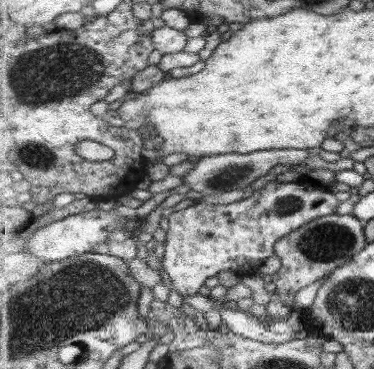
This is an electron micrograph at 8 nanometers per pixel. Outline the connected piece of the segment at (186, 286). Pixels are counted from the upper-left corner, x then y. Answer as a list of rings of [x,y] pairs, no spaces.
[[[273,180],[263,189],[256,191],[250,198],[238,202],[223,205],[202,201],[195,203],[194,206],[179,210],[169,217],[171,226],[165,241],[164,268],[172,278],[176,289],[185,297],[199,294],[209,277],[217,277],[223,271],[235,271],[241,277],[257,274],[263,267],[263,263],[269,257],[276,255],[277,242],[301,229],[310,221],[337,214],[341,202],[337,199],[337,195],[326,187],[313,185],[313,189],[311,189],[303,183],[281,183],[281,181]]]

